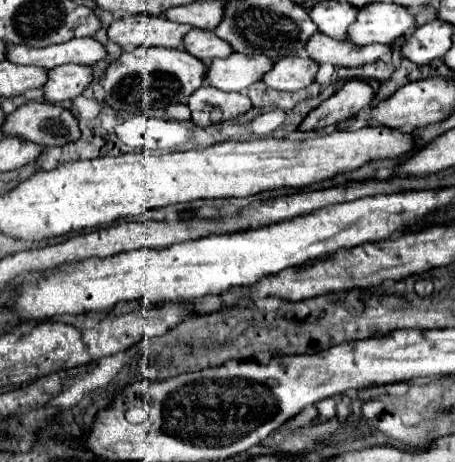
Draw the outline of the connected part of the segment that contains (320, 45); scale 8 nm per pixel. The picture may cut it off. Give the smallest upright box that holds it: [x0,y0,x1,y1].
[306,33,390,67]

